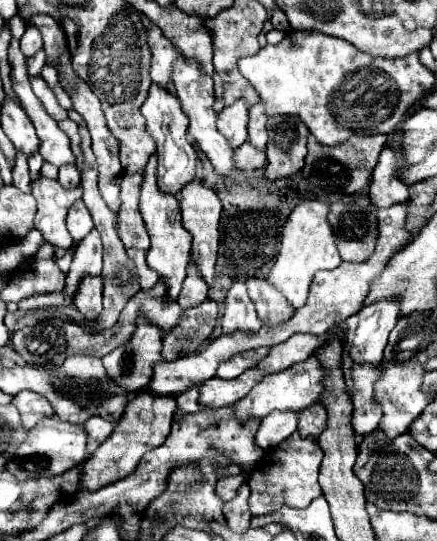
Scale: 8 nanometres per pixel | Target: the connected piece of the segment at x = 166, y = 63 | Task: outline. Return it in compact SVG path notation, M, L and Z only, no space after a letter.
M142 16L142 22L146 26L146 34L148 34L148 46L152 52L152 62L150 62L150 76L152 82L156 82L162 88L170 88L172 86L172 62L178 56L178 50L172 46L172 42L168 38L164 38L162 30L156 28L148 18Z

